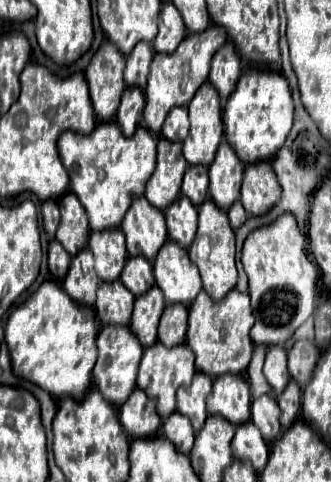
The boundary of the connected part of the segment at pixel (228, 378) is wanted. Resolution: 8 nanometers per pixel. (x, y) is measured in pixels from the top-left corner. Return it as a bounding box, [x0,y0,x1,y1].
[207,374,251,424]

